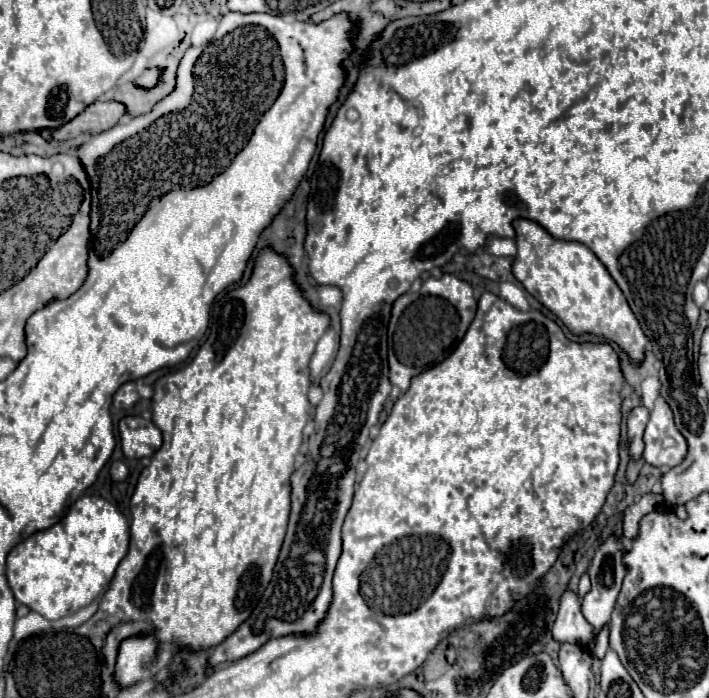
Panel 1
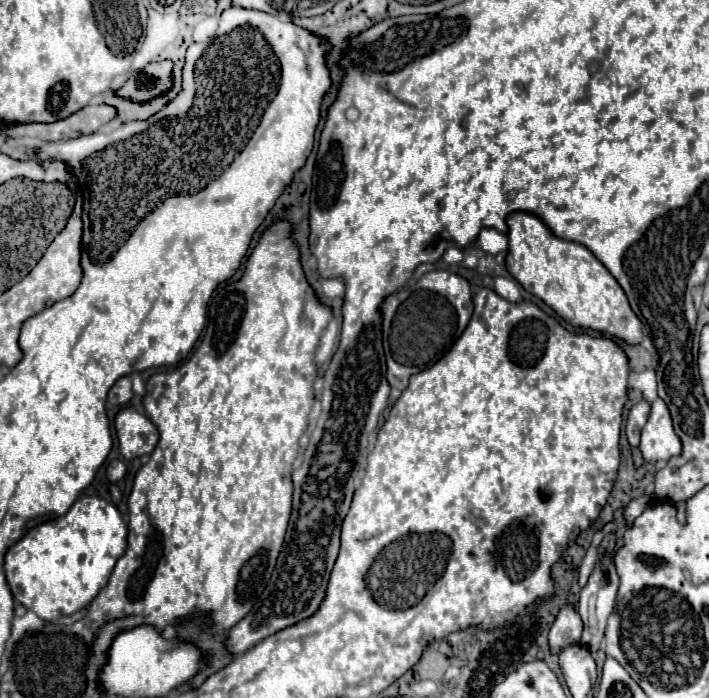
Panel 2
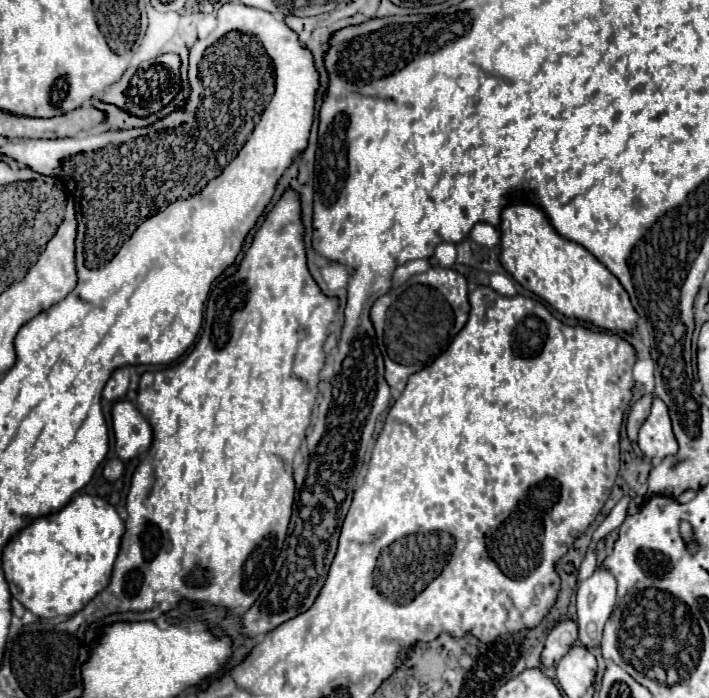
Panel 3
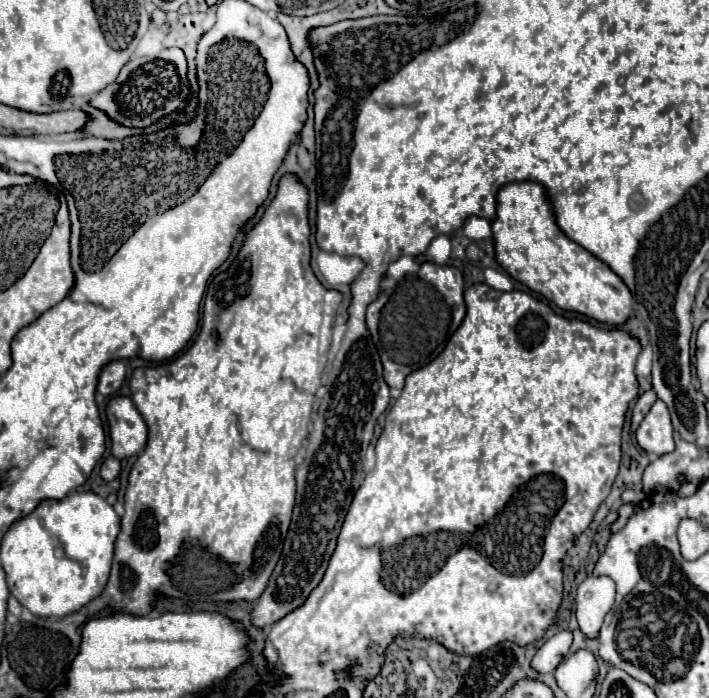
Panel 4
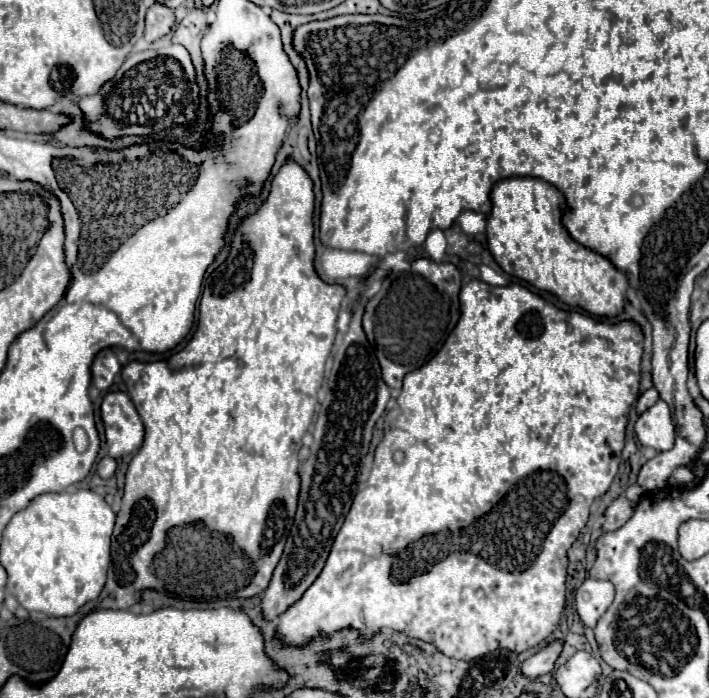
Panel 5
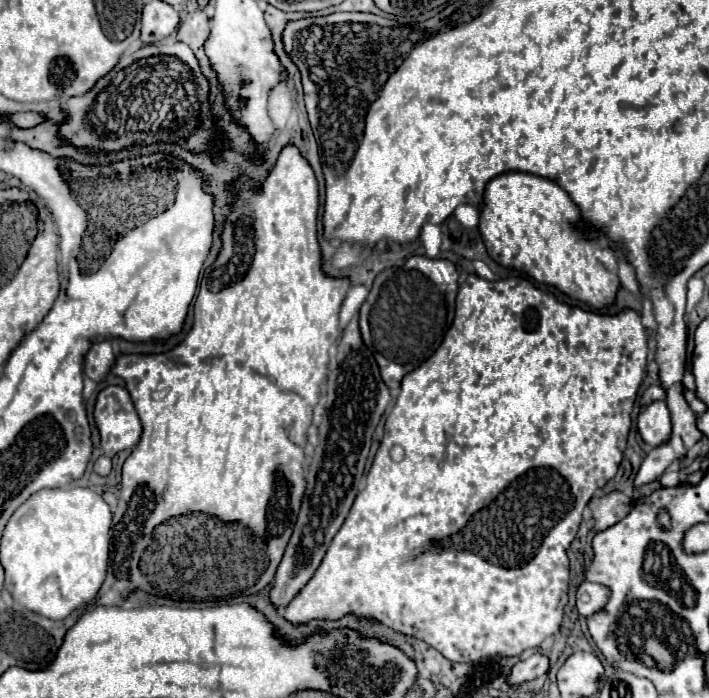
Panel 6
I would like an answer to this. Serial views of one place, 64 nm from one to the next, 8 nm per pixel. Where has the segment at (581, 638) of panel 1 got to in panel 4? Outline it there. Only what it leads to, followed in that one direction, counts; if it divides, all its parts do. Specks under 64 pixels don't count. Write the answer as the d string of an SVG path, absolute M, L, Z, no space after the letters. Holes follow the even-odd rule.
M562 630L558 634L554 634L550 640L544 642L544 646L534 654L530 666L540 672L540 674L548 674L552 672L560 660L564 658L564 654L568 654L572 644L572 632L570 630Z

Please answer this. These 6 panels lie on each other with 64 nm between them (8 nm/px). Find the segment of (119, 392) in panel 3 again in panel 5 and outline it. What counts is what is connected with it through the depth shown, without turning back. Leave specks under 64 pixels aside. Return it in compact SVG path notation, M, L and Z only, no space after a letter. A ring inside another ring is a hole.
M104 348L104 352L98 352L96 354L96 360L92 362L92 384L106 392L110 386L112 386L112 380L114 376L120 372L120 362L114 354L112 348Z

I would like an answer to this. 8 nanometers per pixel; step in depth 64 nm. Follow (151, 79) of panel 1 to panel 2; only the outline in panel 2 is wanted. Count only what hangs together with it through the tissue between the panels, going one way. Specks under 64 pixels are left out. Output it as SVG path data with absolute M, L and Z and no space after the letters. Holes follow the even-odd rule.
M172 60L152 62L144 70L132 72L126 84L114 90L114 94L120 98L136 100L138 104L150 102L156 96L168 92L168 88L172 88L172 68L174 68Z

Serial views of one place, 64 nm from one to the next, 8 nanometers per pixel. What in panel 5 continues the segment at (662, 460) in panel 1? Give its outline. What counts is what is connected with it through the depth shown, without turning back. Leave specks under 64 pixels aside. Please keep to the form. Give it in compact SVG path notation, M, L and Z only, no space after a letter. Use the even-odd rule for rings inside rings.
M658 400L652 408L640 414L636 422L636 436L644 446L654 448L656 452L668 450L674 444L676 428L672 424L672 414L664 400Z

